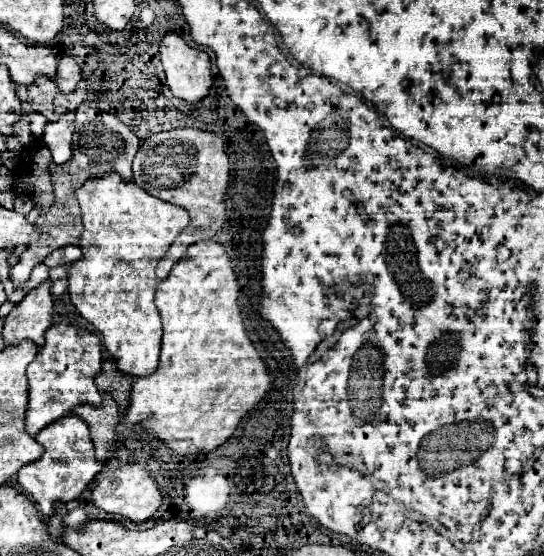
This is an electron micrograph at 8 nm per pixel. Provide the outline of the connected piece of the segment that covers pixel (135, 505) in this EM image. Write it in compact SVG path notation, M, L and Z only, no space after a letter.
M126 463L116 471L112 471L108 467L102 469L94 479L92 493L94 493L94 503L100 509L122 515L122 517L126 517L126 519L130 519L134 523L150 519L160 509L160 505L164 501L164 493L158 487L158 483L138 463Z

